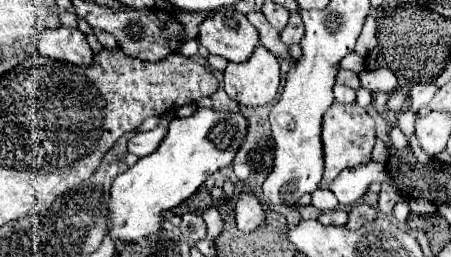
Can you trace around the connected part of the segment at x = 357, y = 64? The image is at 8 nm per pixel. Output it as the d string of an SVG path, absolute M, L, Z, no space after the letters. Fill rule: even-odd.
M348 54L342 62L340 62L340 68L346 68L346 70L352 70L356 74L360 74L364 70L364 60L358 56L358 54Z

